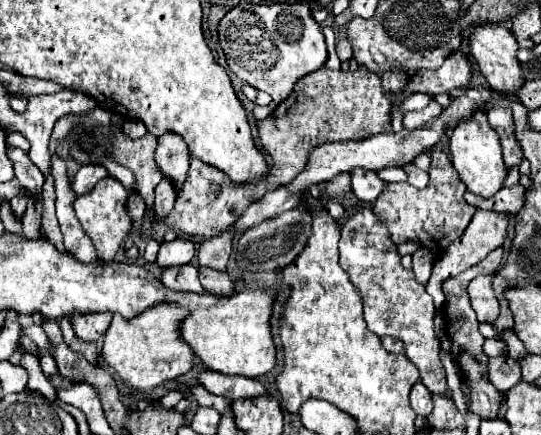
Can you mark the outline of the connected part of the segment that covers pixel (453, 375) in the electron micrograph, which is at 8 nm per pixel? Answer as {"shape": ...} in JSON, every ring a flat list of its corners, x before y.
{"shape":[[440,349,440,360,445,369,447,384,453,395,453,400,457,406,459,412,466,416,466,403,463,398,463,393,461,390,461,379,460,379,460,369,457,367,455,361,450,354,446,354,442,349]]}

